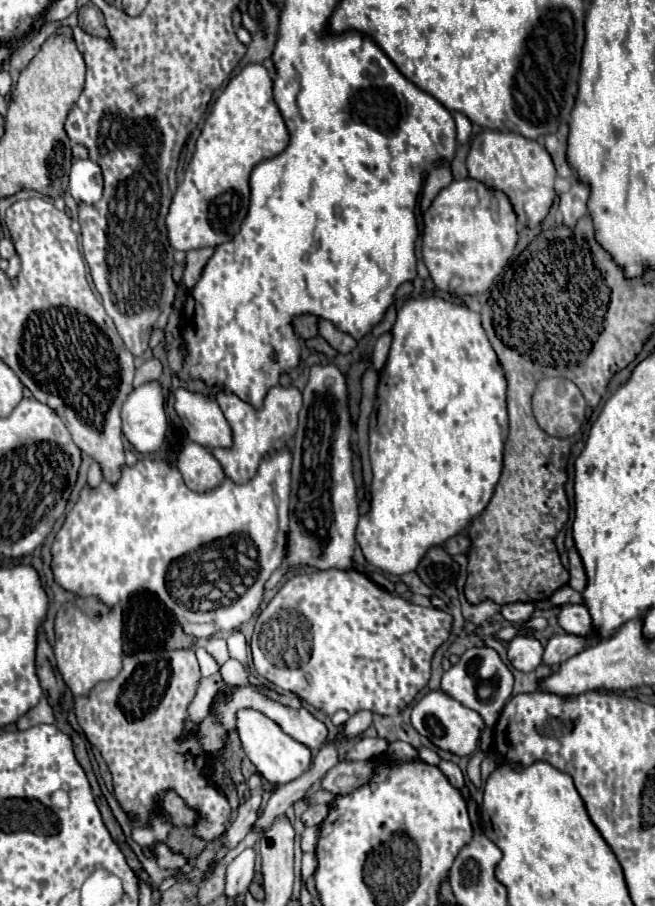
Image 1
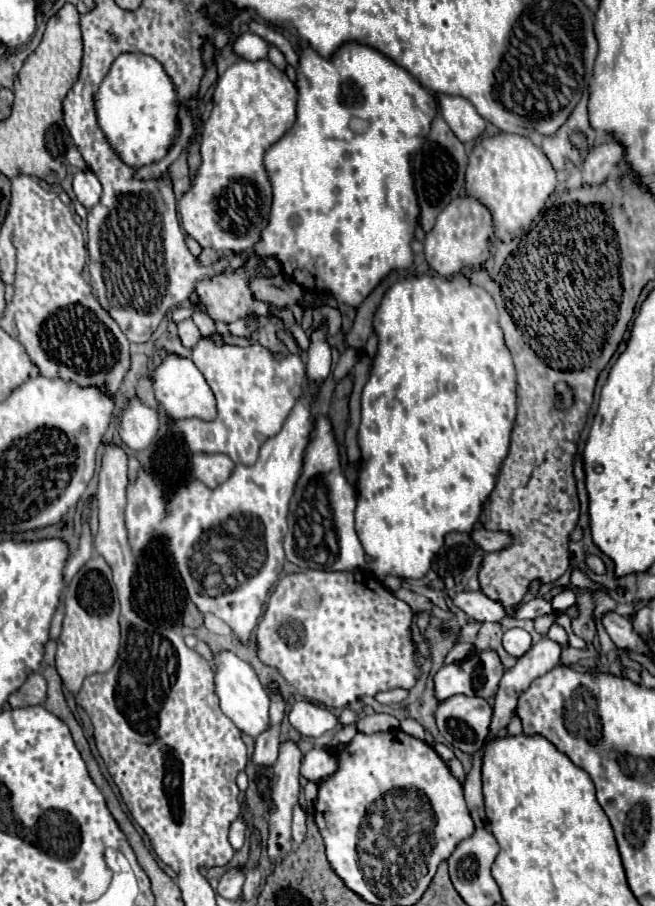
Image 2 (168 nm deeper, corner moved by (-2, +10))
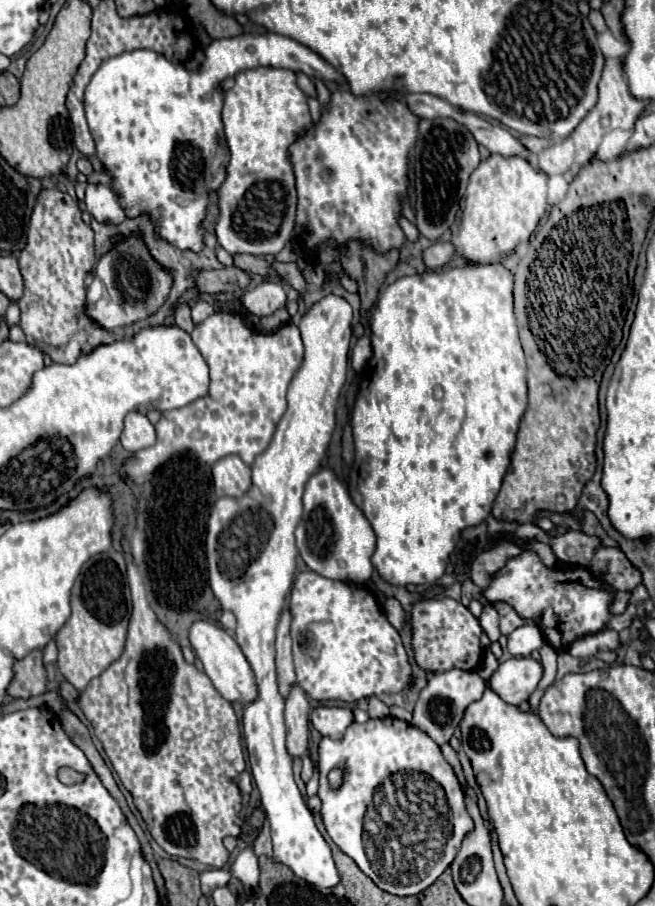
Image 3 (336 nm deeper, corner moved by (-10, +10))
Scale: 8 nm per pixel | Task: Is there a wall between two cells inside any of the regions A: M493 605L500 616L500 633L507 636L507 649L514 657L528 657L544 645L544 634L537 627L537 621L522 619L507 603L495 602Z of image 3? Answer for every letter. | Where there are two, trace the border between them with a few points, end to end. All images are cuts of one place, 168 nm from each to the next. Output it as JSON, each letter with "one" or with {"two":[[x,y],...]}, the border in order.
{"A":{"two":[[536,625],[522,624],[514,628],[507,636]]}}

